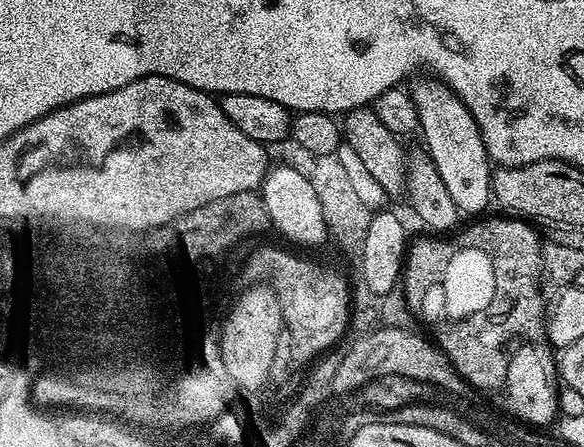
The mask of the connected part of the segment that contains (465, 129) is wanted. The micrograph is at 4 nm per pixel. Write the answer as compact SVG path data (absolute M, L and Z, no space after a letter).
M434 76L423 77L415 80L420 82L412 81L412 86L409 86L411 99L419 116L419 130L421 135L423 134L422 145L431 155L437 173L441 175L449 196L453 196L453 204L457 204L460 215L482 215L486 211L483 209L487 205L490 207L493 202L493 163L487 157L483 137L477 128L477 120L473 120L469 108L465 108L463 101L445 83Z

